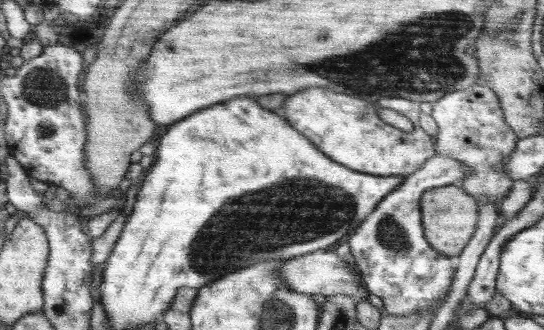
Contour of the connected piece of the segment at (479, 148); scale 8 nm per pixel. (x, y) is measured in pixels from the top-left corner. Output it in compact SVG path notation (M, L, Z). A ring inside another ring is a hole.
M475 83L463 90L452 91L445 97L432 102L432 118L438 125L435 135L439 139L437 153L455 158L469 168L463 181L455 185L463 188L475 199L500 202L515 182L507 171L503 171L503 162L518 145L518 135L510 127L502 111L502 103L493 88Z

